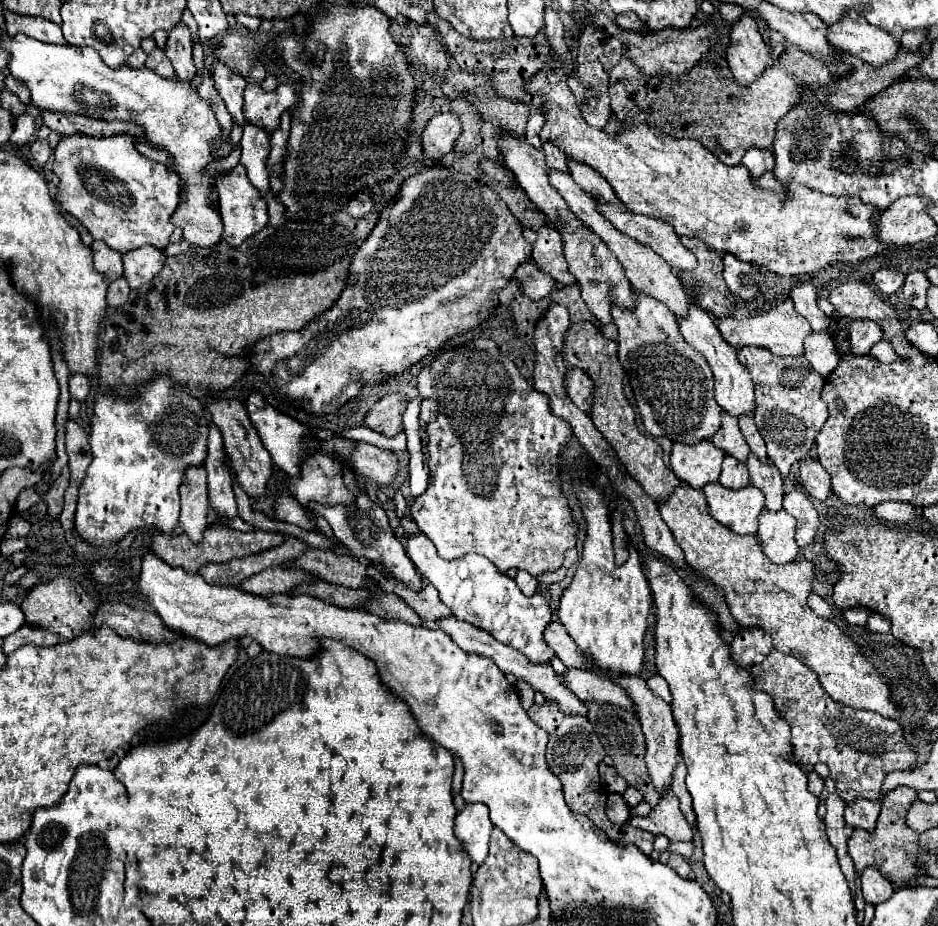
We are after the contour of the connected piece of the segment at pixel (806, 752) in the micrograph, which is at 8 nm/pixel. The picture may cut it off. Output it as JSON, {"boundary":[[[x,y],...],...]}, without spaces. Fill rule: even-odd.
{"boundary":[[[773,649],[763,663],[751,667],[751,673],[755,677],[755,689],[769,693],[775,709],[791,725],[795,761],[827,763],[837,793],[847,805],[853,805],[857,799],[875,801],[887,773],[897,769],[915,769],[919,755],[913,745],[907,743],[903,727],[895,719],[885,719],[871,711],[857,711],[847,705],[839,705],[839,701],[827,697],[819,677],[797,657],[785,657]]]}

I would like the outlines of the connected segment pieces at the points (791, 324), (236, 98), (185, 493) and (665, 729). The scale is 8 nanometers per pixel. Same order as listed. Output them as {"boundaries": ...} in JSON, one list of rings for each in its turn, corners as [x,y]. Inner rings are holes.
{"boundaries":[[[[785,299],[781,305],[773,307],[769,313],[763,313],[759,317],[751,319],[719,319],[717,327],[727,343],[733,347],[743,347],[743,345],[755,345],[755,347],[765,347],[771,353],[779,357],[799,357],[803,355],[803,339],[811,335],[811,327],[803,315],[795,311],[793,299]]],[[[215,53],[211,57],[209,75],[211,75],[211,79],[215,83],[215,89],[219,91],[221,99],[225,101],[225,107],[231,113],[233,123],[237,123],[237,125],[243,127],[245,125],[245,117],[243,117],[243,109],[241,107],[243,107],[243,89],[247,85],[245,77],[241,73],[233,71],[223,61],[219,61]]],[[[191,467],[179,487],[181,493],[181,517],[179,529],[193,541],[199,543],[207,527],[207,473],[203,467]]],[[[613,677],[635,701],[637,707],[637,717],[641,721],[643,733],[645,733],[645,743],[647,743],[647,769],[649,769],[649,777],[655,785],[655,789],[659,793],[663,793],[665,789],[671,787],[671,777],[675,771],[675,765],[679,763],[679,731],[675,729],[675,721],[671,717],[671,705],[665,703],[663,699],[651,695],[651,691],[647,689],[643,677]]]]}

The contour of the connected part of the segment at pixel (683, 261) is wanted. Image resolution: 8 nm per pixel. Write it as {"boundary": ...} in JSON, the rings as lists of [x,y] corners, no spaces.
{"boundary":[[[599,205],[599,211],[627,237],[639,241],[641,245],[649,245],[659,257],[663,257],[675,271],[695,271],[697,261],[695,255],[683,247],[675,229],[667,221],[653,219],[647,215],[635,215],[629,209],[611,209],[611,205]]]}

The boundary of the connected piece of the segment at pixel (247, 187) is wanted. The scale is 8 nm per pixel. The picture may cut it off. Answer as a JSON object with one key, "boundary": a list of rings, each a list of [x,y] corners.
{"boundary":[[[235,165],[233,169],[221,173],[217,177],[217,191],[219,191],[219,203],[221,203],[221,219],[225,225],[221,241],[225,241],[231,247],[239,247],[245,239],[249,239],[251,235],[255,235],[267,225],[269,221],[267,205],[259,197],[259,191],[249,183],[243,165]]]}

